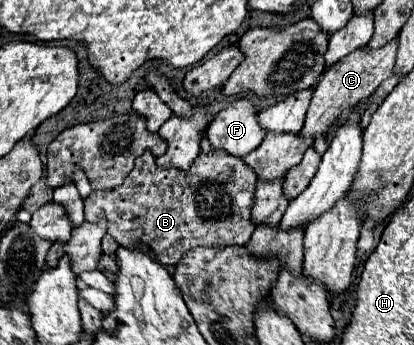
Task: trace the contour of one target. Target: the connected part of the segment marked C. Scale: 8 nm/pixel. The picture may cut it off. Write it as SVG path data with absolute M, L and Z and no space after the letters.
M393 38L391 42L387 42L381 48L371 50L369 46L359 48L355 52L351 52L349 56L345 56L343 60L339 60L337 64L329 66L323 74L323 78L319 80L313 98L311 98L311 106L307 110L305 116L305 126L301 130L303 136L325 136L329 126L337 120L341 110L347 110L351 106L355 106L357 102L365 102L373 90L393 74L393 66L395 66L395 56L397 56L397 38Z

